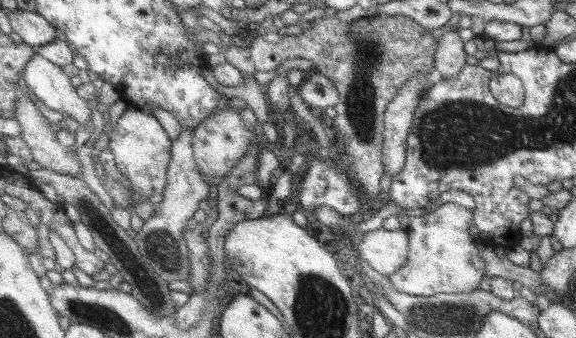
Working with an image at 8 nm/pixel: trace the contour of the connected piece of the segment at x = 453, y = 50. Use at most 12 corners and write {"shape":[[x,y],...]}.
{"shape":[[457,31],[440,36],[434,78],[451,79],[467,64]]}

